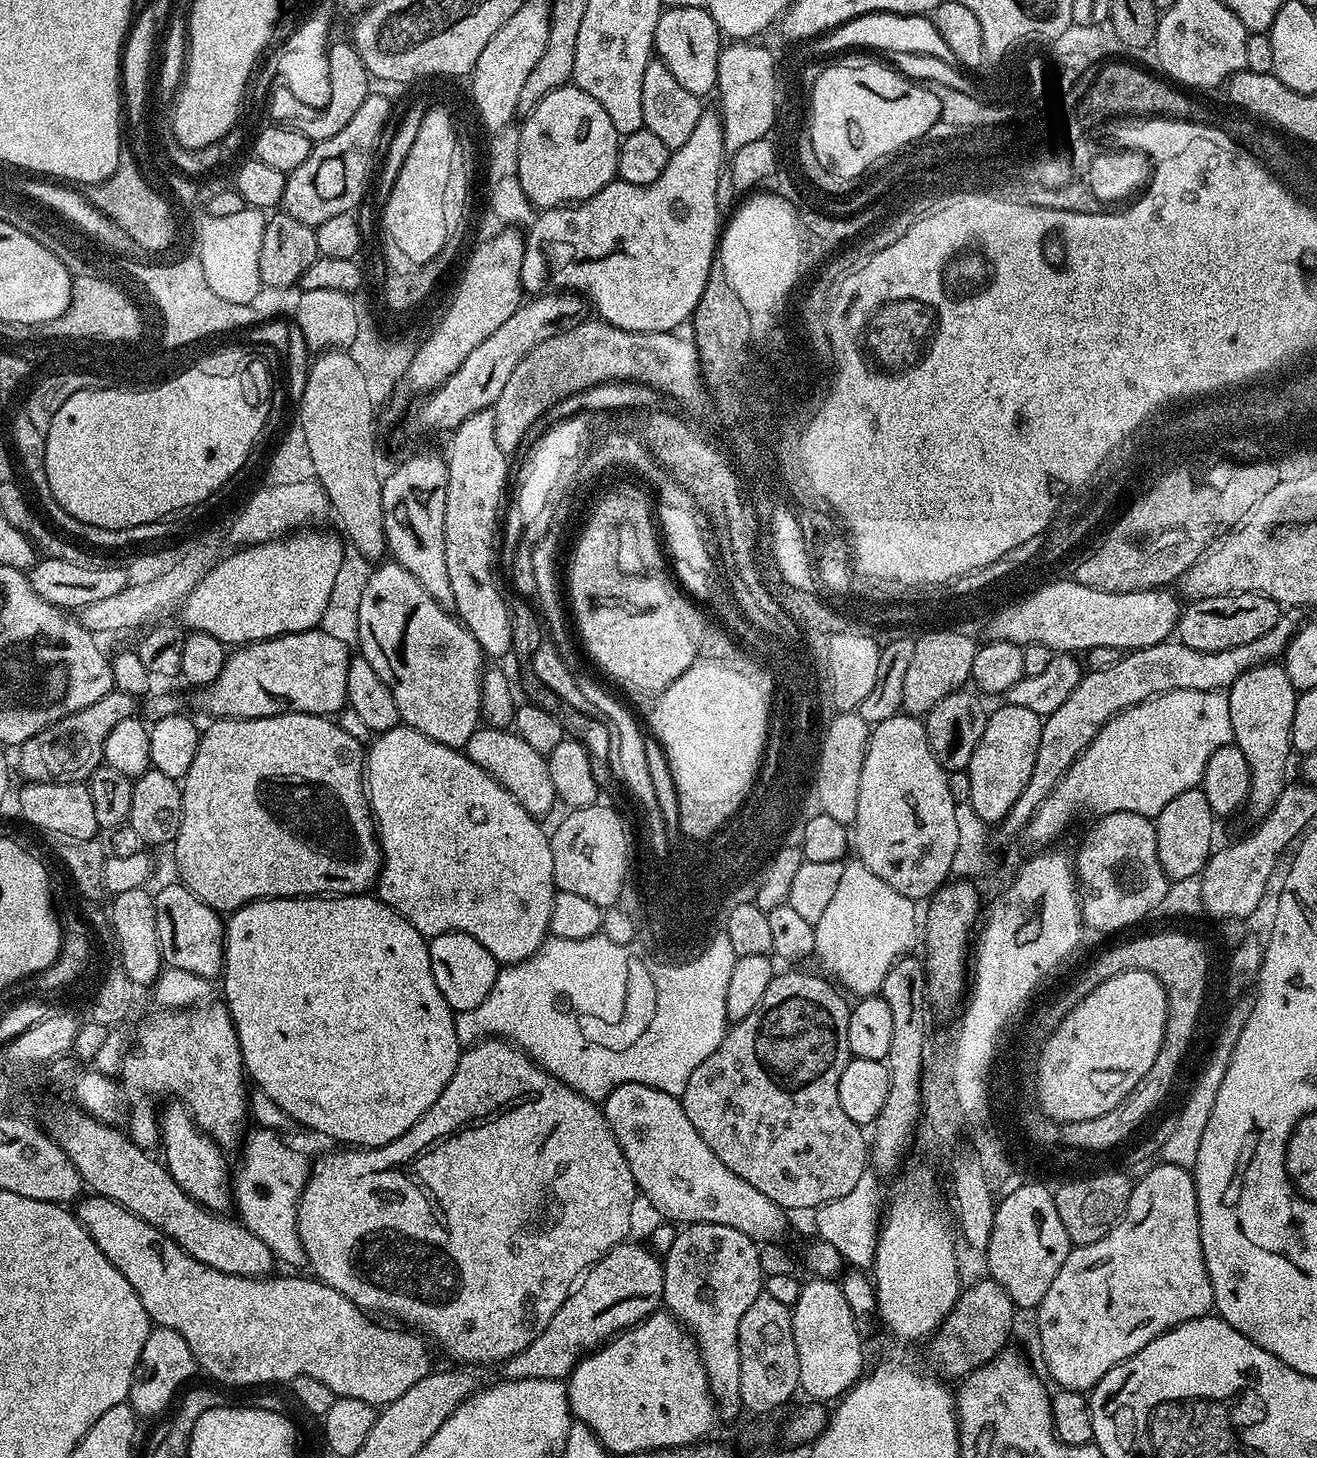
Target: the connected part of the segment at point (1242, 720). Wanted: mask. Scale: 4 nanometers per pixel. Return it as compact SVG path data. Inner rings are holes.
M1283 663L1259 664L1239 676L1226 692L1230 702L1230 726L1232 738L1246 758L1250 768L1250 790L1246 812L1262 818L1278 802L1288 776L1288 755L1293 755L1292 727L1294 706L1298 695L1296 688L1286 678Z

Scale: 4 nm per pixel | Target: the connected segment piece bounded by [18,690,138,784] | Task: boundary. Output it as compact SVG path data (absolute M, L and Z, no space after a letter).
M107 692L94 706L78 710L34 734L25 744L19 745L20 772L28 782L38 784L82 784L104 763L106 734L118 726L118 722L135 717L138 712L137 697L117 692Z

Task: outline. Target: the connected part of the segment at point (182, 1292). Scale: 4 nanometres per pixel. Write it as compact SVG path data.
M85 1195L75 1205L74 1211L76 1217L80 1220L80 1225L88 1231L90 1238L94 1238L94 1246L98 1246L98 1250L102 1250L102 1254L106 1254L106 1258L110 1258L110 1262L114 1262L114 1266L118 1270L122 1270L122 1278L126 1278L126 1282L130 1282L130 1286L134 1286L134 1290L138 1294L138 1302L142 1302L149 1321L153 1325L169 1328L178 1334L182 1334L182 1338L186 1338L186 1346L190 1346L190 1350L194 1354L197 1365L203 1371L205 1368L214 1379L228 1384L227 1386L272 1386L268 1384L276 1384L279 1380L290 1382L298 1374L307 1374L309 1378L318 1378L318 1382L330 1386L330 1390L334 1390L337 1398L342 1396L358 1398L358 1402L366 1402L373 1406L383 1406L394 1402L394 1398L402 1398L402 1394L406 1394L406 1390L410 1390L410 1386L414 1386L414 1382L426 1378L429 1372L433 1371L432 1356L428 1353L429 1341L423 1335L417 1334L412 1330L405 1330L400 1326L383 1328L382 1325L375 1324L372 1321L375 1319L365 1309L359 1308L350 1298L346 1298L338 1290L326 1286L318 1279L309 1278L307 1275L305 1275L306 1277L273 1275L271 1278L257 1278L254 1276L222 1274L218 1270L198 1262L190 1254L186 1254L186 1250L182 1250L182 1246L178 1246L178 1242L174 1242L169 1236L162 1234L158 1228L150 1226L150 1222L130 1214L130 1210L118 1206L118 1202L114 1202L105 1196Z

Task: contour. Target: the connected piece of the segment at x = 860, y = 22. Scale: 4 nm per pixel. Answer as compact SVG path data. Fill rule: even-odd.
M871 12L868 15L860 15L838 28L825 32L820 37L813 37L806 46L809 51L835 51L855 50L858 48L872 48L887 53L922 53L930 57L936 57L942 61L953 63L954 58L950 46L943 41L934 26L931 17L924 14L898 15L896 12Z

